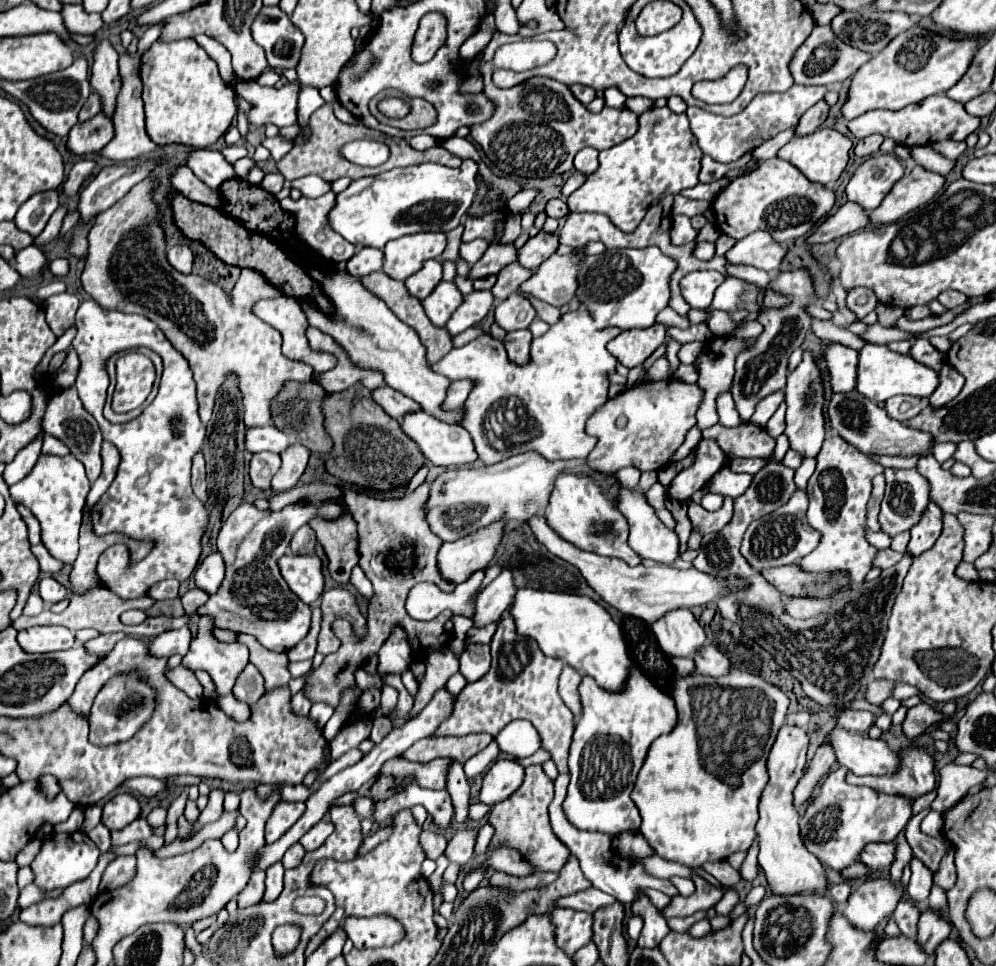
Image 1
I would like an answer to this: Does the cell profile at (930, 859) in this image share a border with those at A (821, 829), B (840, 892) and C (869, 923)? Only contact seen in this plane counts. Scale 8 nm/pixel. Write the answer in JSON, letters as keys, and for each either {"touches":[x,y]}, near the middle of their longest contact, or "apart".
{"A":{"touches":[906,823]},"B":"apart","C":"apart"}

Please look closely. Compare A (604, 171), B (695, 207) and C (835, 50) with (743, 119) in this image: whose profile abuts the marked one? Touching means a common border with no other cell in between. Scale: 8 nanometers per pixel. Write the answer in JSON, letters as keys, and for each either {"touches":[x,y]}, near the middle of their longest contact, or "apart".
{"A":{"touches":[693,134]},"B":"apart","C":{"touches":[812,85]}}

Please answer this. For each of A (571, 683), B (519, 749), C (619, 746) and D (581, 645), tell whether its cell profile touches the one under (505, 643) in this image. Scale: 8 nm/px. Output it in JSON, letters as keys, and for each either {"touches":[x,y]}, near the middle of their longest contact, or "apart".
{"A":{"touches":[560,695]},"B":{"touches":[526,720]},"C":{"touches":[569,744]},"D":{"touches":[532,640]}}

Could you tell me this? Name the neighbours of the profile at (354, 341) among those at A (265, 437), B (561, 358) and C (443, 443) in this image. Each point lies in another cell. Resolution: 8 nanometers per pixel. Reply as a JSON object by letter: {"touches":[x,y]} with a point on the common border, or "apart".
{"A":"apart","B":{"touches":[447,394]},"C":{"touches":[439,419]}}

